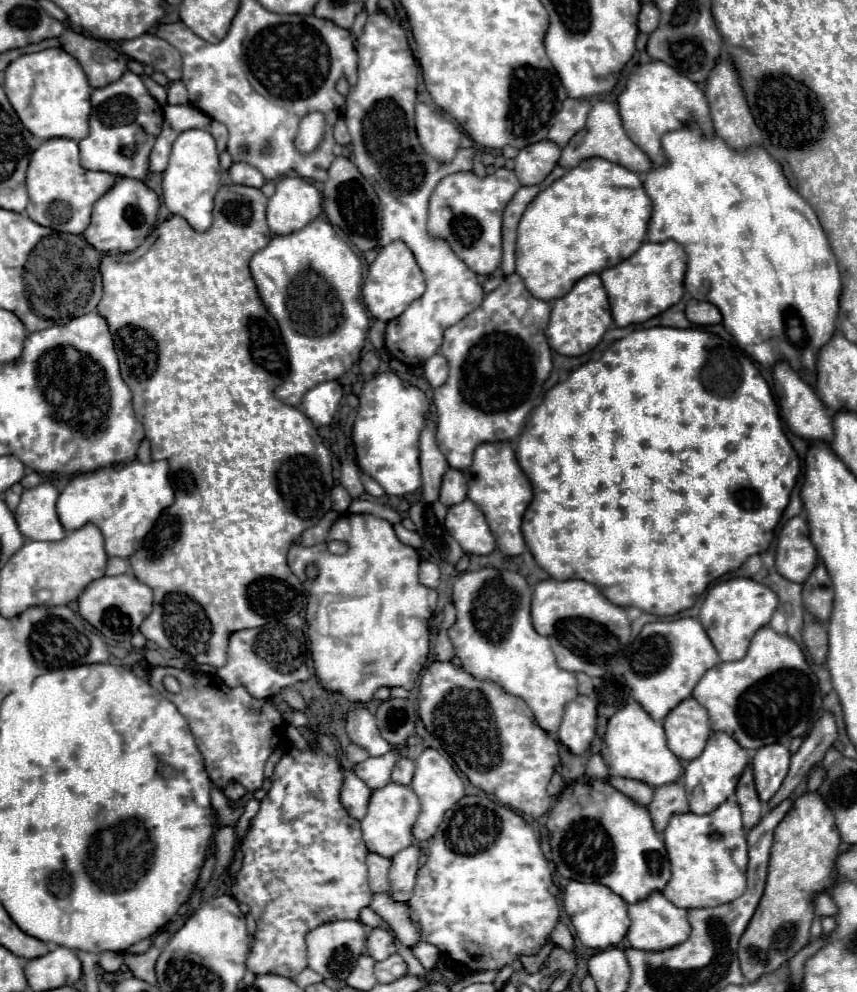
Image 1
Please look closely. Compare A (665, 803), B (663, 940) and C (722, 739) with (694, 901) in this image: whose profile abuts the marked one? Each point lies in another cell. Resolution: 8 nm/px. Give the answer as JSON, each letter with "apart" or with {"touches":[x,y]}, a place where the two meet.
{"A":{"touches":[672,816]},"B":{"touches":[672,902]},"C":{"touches":[711,811]}}

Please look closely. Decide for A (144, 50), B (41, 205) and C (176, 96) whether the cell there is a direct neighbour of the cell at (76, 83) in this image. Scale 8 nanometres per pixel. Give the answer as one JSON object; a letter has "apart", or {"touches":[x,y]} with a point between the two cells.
{"A":"apart","B":{"touches":[60,137]},"C":"apart"}

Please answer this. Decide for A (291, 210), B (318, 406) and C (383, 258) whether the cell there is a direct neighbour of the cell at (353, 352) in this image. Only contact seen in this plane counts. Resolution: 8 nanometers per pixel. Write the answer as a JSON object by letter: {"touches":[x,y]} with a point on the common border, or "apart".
{"A":{"touches":[298,229]},"B":{"touches":[312,386]},"C":{"touches":[361,296]}}

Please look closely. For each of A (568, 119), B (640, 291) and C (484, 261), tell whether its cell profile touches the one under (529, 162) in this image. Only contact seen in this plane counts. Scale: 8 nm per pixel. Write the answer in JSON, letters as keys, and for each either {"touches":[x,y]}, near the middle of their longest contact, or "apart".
{"A":{"touches":[554,141]},"B":"apart","C":{"touches":[517,177]}}

